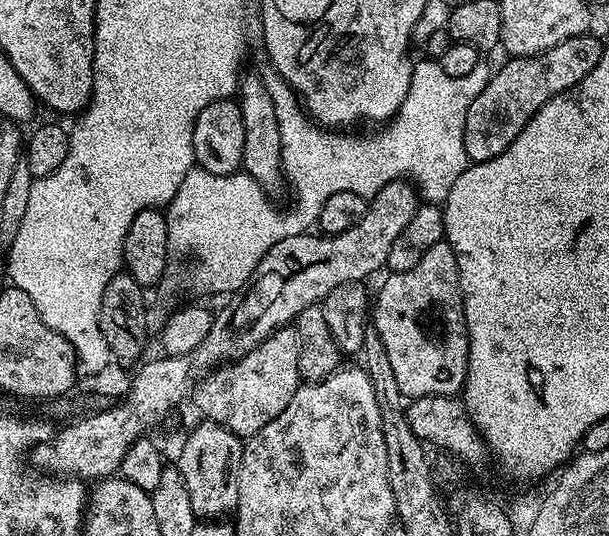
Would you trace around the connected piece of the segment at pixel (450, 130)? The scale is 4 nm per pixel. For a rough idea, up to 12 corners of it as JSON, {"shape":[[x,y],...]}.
{"shape":[[413,67],[378,134],[314,124],[276,74],[263,81],[305,208],[412,180],[441,200],[471,164],[467,108],[491,77]]}

